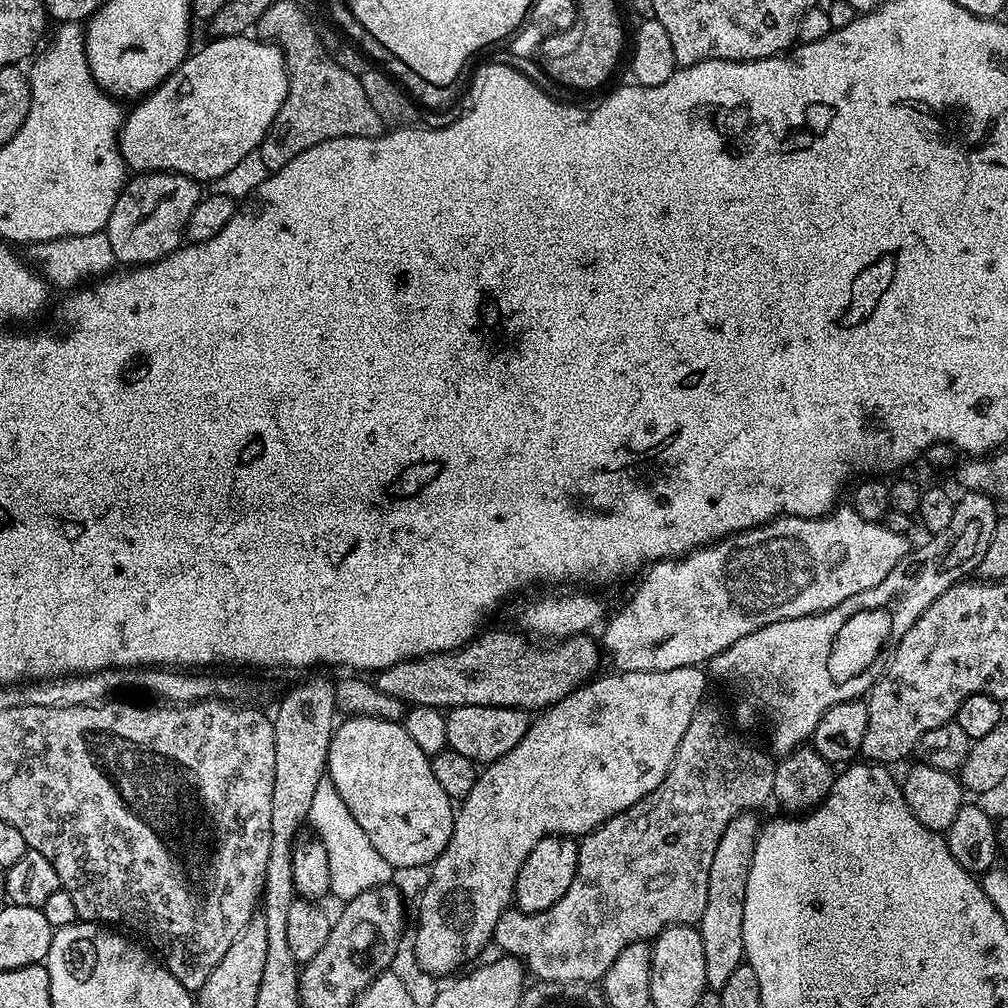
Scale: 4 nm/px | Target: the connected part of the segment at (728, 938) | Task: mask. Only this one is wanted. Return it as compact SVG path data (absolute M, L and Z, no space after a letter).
M744 813L731 820L719 839L718 849L710 864L706 910L702 910L698 927L702 938L702 951L706 953L706 982L712 990L726 986L730 974L734 974L734 970L738 970L738 966L745 963L742 910L745 909L746 882L749 881L754 846L760 829L759 819L754 817L753 813Z

